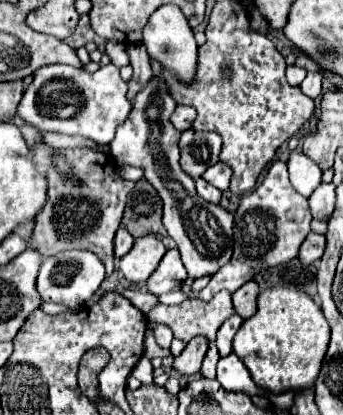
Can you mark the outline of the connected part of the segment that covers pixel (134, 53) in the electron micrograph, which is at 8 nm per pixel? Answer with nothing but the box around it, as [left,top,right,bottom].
[128,44,152,100]

